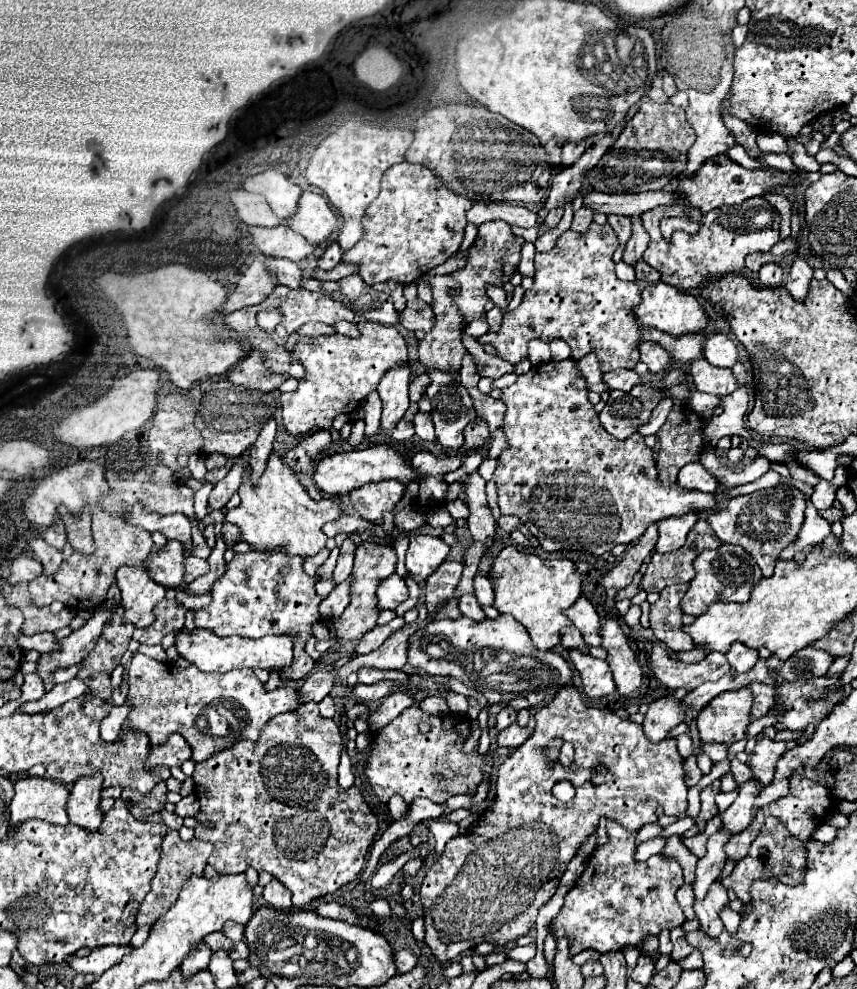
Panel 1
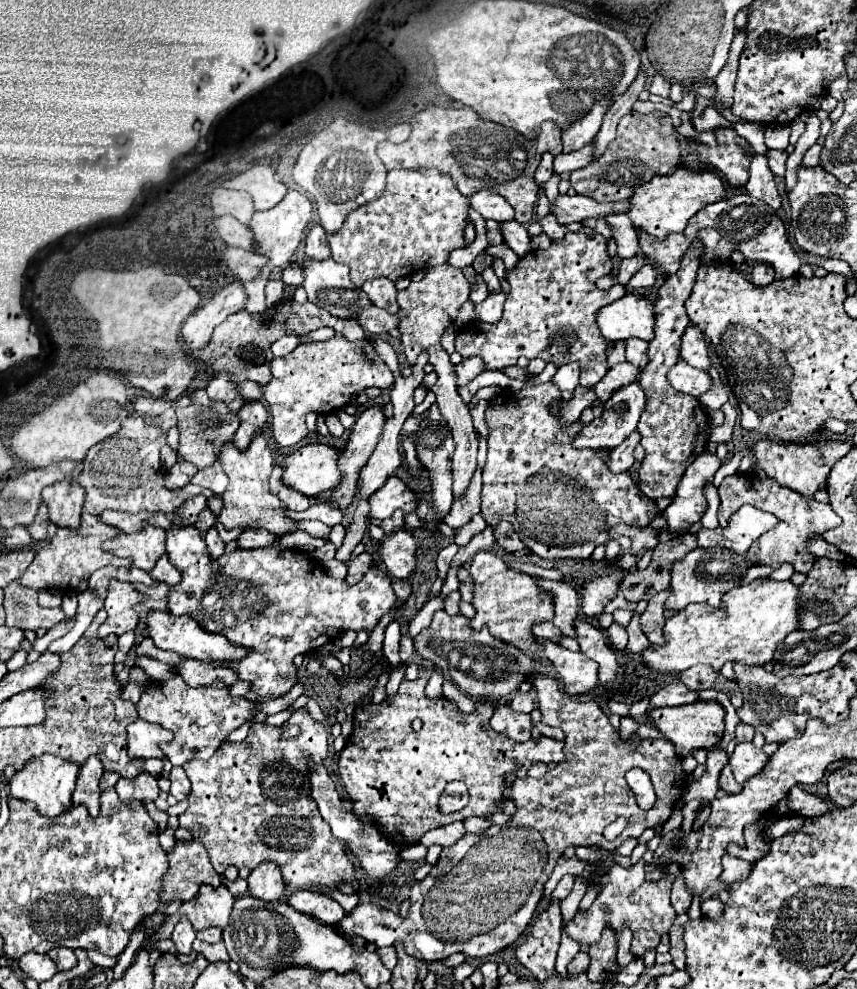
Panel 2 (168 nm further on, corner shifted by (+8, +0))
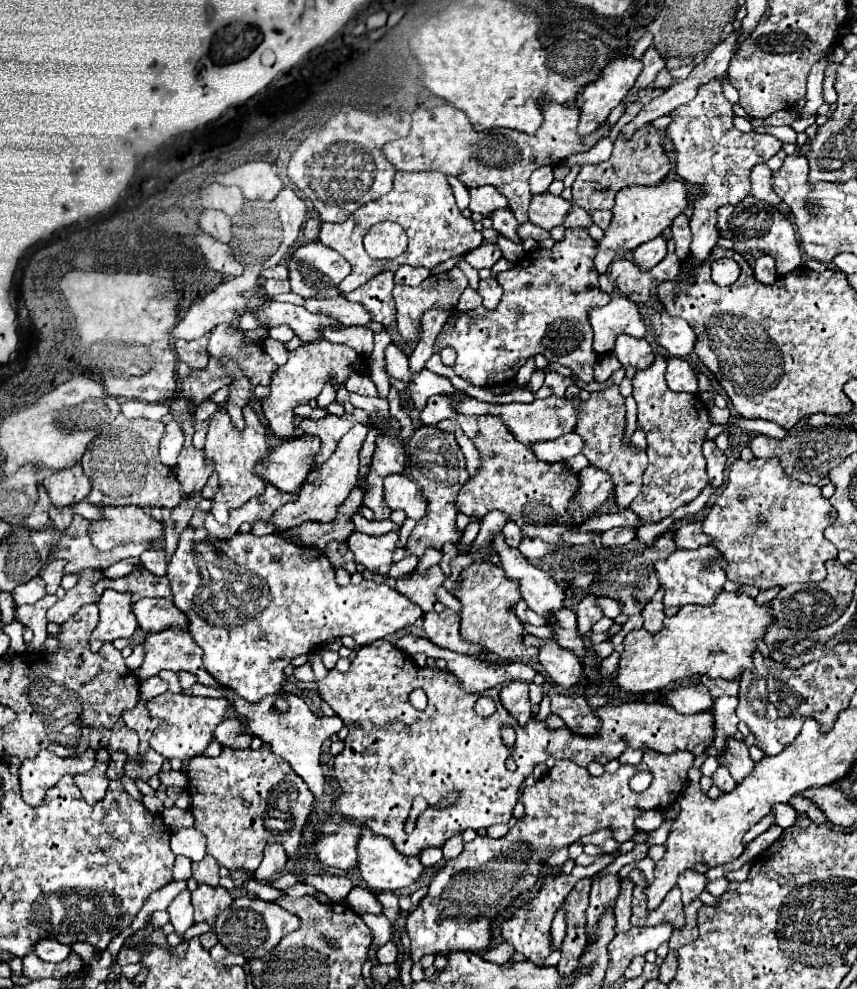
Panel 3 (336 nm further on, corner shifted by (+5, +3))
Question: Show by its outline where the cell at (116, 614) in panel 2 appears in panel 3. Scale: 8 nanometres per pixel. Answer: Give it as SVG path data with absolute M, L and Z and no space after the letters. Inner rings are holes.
M106 589L98 601L100 621L90 637L90 649L98 651L104 643L112 643L118 637L132 637L138 623L132 613L130 595Z

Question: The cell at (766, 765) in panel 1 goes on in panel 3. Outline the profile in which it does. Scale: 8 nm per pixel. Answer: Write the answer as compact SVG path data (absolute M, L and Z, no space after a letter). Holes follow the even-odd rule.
M734 737L726 739L726 747L722 755L718 755L718 763L730 771L736 783L740 783L754 769L754 761L748 755L748 747Z

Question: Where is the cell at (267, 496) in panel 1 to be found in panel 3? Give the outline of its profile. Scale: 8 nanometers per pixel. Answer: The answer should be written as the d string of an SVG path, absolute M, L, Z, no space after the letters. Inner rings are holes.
M246 405L242 409L242 415L244 415L242 431L234 427L230 415L224 409L218 409L212 415L210 425L208 425L204 455L208 461L214 463L214 473L218 475L218 483L220 483L218 493L212 499L212 509L210 509L210 513L214 515L214 519L218 523L226 523L228 509L242 507L248 499L260 495L262 487L264 487L262 479L258 479L258 475L254 475L254 465L258 463L258 459L266 457L266 453L270 451L270 447L266 445L266 429L250 405Z

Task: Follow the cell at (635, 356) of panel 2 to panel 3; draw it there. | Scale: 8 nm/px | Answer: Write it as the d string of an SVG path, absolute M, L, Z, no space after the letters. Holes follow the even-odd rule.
M618 335L614 355L622 363L622 367L648 369L654 361L654 351L646 339L636 339L630 335Z

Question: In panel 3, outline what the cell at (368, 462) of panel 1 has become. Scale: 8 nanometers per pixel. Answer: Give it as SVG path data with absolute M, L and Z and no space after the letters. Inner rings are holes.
M318 439L285 441L274 447L256 467L254 473L286 493L298 493L308 473L315 469L314 457L321 447Z

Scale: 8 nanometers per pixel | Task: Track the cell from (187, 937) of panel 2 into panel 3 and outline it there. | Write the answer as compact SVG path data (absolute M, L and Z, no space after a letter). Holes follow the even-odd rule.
M184 889L168 907L170 923L176 927L176 933L182 937L184 931L194 923L192 917L192 903L190 903L190 891Z

